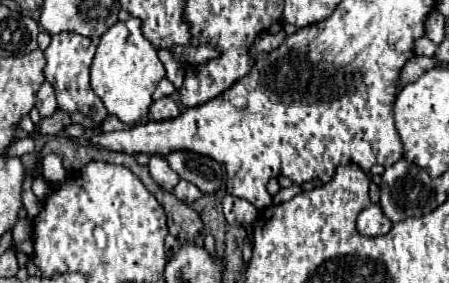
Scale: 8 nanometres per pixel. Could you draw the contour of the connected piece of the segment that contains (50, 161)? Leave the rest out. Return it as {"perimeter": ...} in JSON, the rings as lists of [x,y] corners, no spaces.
{"perimeter":[[[54,153],[46,155],[46,157],[44,157],[44,179],[46,179],[48,183],[60,183],[60,181],[64,181],[66,177],[68,177],[68,173],[66,173],[66,169],[62,167],[60,157],[56,157]]]}

